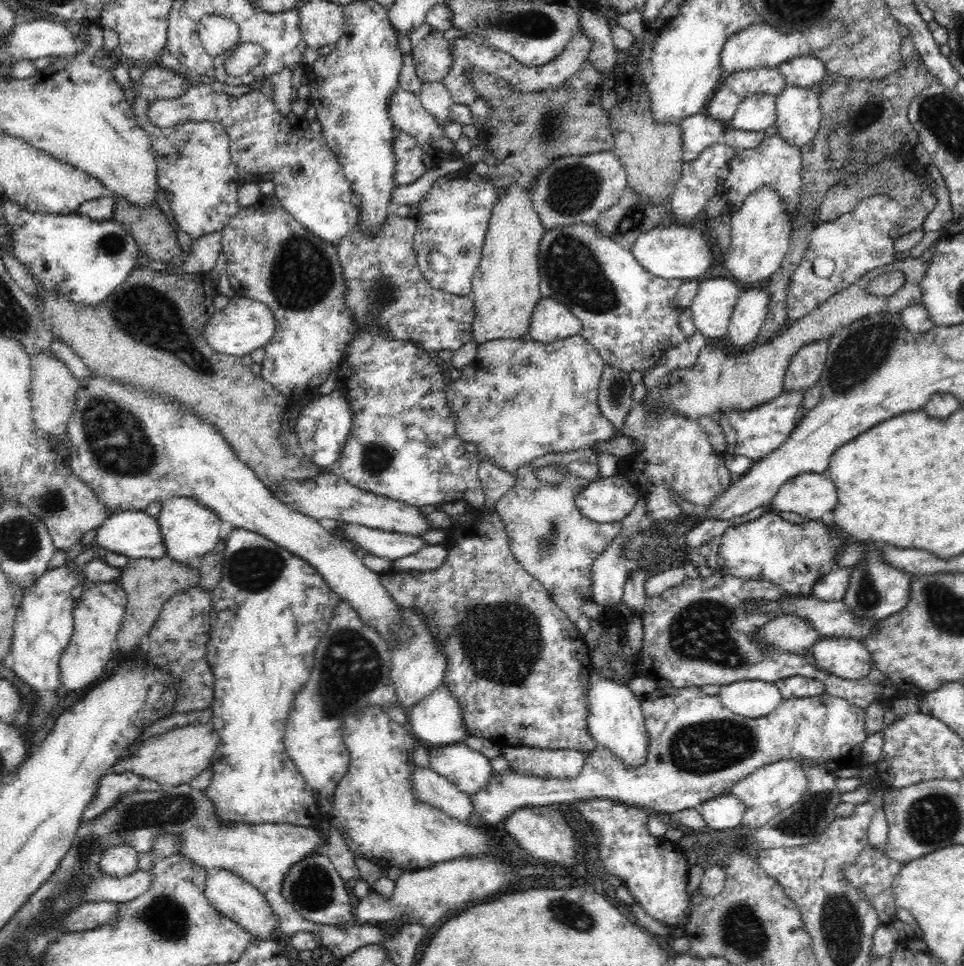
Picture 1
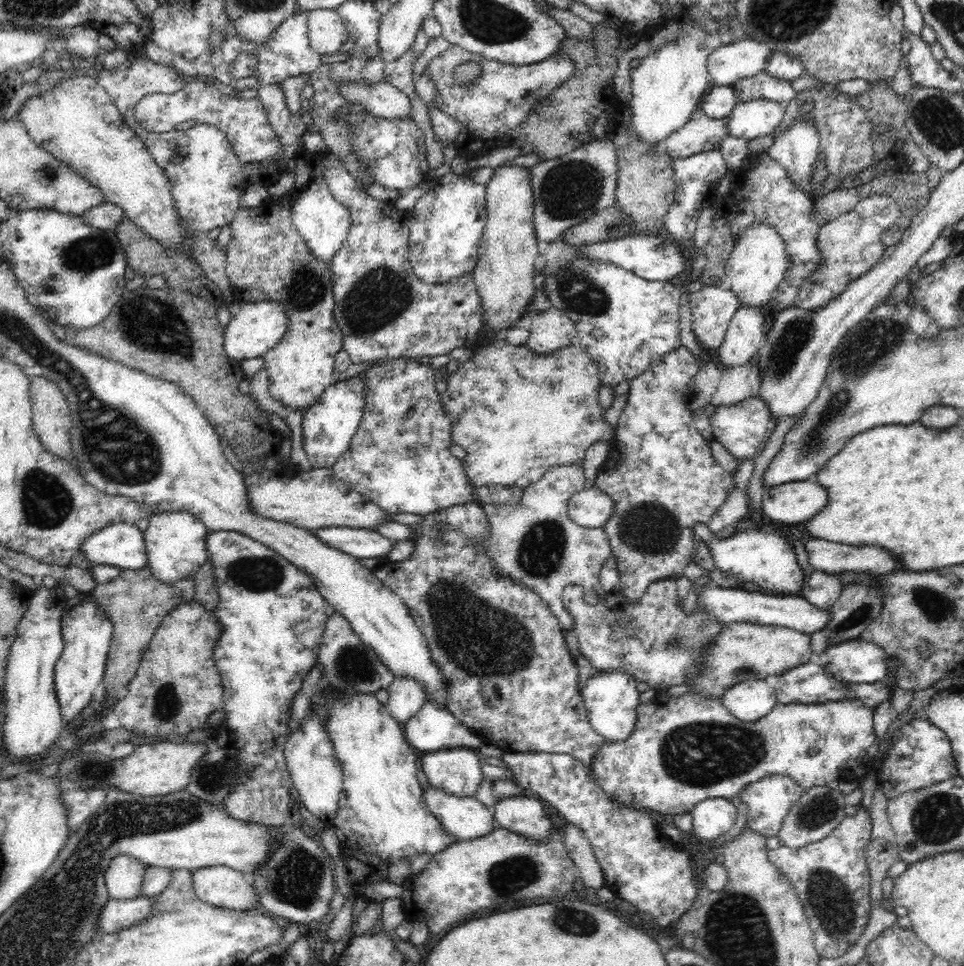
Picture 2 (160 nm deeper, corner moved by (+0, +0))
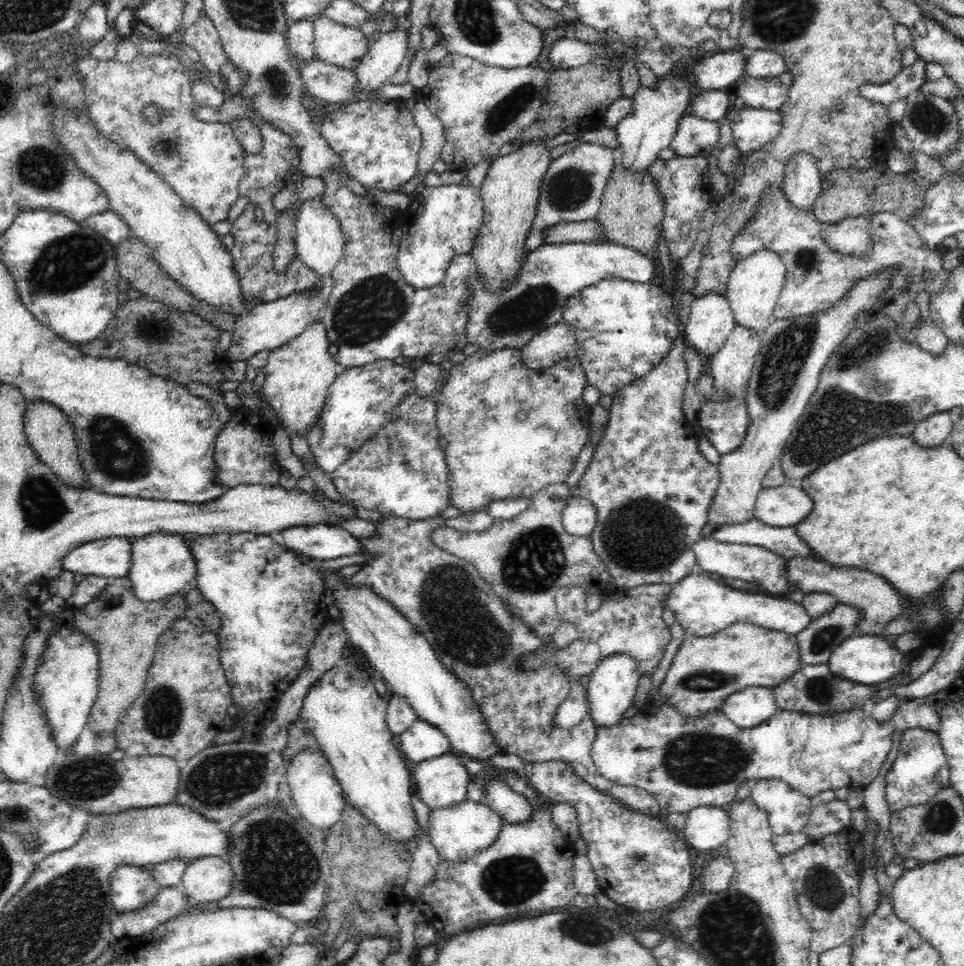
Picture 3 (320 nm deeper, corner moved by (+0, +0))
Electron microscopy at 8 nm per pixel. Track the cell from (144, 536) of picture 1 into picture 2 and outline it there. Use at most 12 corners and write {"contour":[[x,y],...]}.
{"contour":[[110,524],[81,546],[86,565],[138,570],[147,563],[144,533]]}

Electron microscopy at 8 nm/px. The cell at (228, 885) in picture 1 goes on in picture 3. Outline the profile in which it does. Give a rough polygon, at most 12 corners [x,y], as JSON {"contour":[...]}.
{"contour":[[206,856],[187,864],[183,892],[195,903],[228,896],[234,872]]}

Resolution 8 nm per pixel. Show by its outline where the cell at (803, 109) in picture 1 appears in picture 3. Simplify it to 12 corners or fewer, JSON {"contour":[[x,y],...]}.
{"contour":[[816,158],[786,163],[782,190],[798,210],[813,210],[821,186]]}

